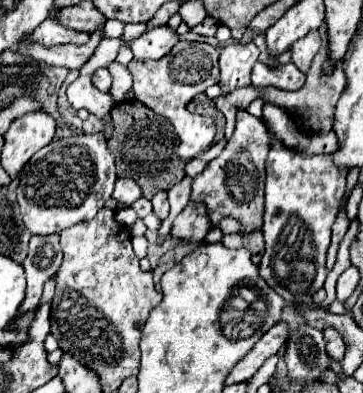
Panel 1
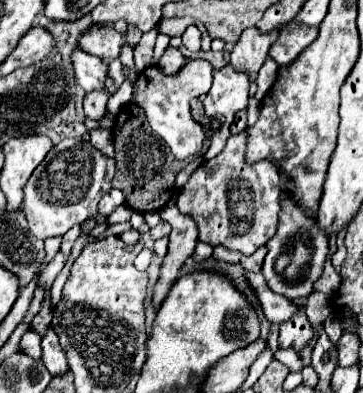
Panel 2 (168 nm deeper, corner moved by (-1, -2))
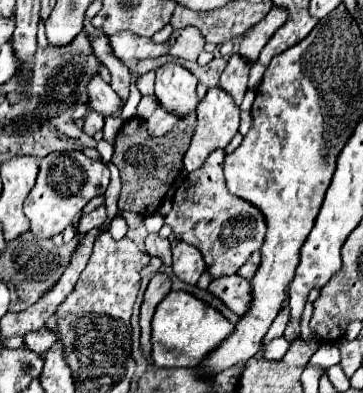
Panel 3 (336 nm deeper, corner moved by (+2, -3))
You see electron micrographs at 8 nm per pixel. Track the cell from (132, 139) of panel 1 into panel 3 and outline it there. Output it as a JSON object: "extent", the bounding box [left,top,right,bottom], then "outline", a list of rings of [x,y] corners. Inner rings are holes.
{"extent":[112,113,196,215],"outline":[[[194,113],[186,115],[184,119],[178,121],[178,125],[180,125],[178,135],[172,133],[162,139],[154,139],[146,133],[146,121],[142,117],[132,117],[120,127],[112,155],[112,163],[120,169],[122,177],[122,193],[118,199],[120,211],[132,211],[138,215],[156,213],[162,199],[174,185],[176,177],[182,173],[182,159],[186,149],[190,147],[190,143],[184,143],[184,139],[192,141],[196,129],[196,115]]]}

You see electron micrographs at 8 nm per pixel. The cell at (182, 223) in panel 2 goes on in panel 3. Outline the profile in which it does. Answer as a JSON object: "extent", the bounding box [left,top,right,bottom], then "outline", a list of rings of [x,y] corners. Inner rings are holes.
{"extent":[140,273,172,357],"outline":[[[154,273],[150,283],[148,283],[148,289],[144,293],[144,301],[142,301],[142,309],[140,309],[140,327],[142,327],[140,341],[142,341],[144,357],[150,357],[150,351],[152,351],[152,341],[150,341],[152,327],[150,327],[150,321],[152,321],[154,309],[168,295],[170,287],[172,287],[172,279],[168,275]]]}

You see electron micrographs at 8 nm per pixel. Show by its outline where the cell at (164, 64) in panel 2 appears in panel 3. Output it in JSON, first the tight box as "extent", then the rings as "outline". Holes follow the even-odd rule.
{"extent":[156,63,198,117],"outline":[[[166,63],[156,69],[156,97],[164,109],[184,117],[198,105],[198,79],[178,63]]]}

